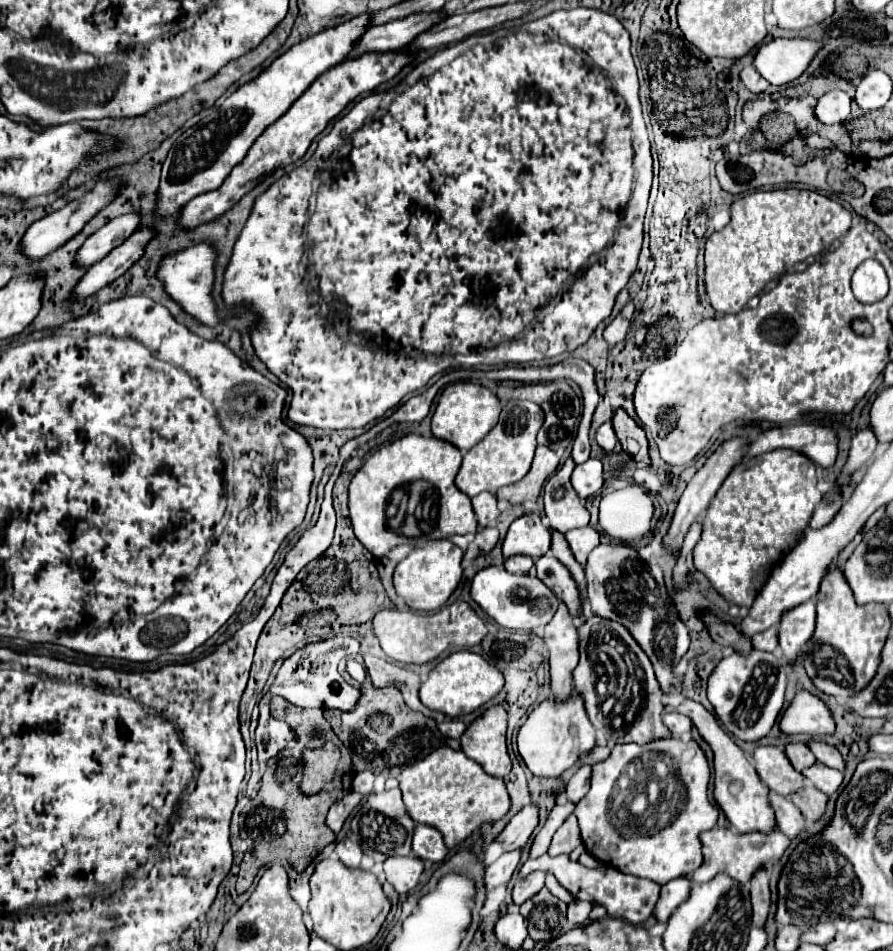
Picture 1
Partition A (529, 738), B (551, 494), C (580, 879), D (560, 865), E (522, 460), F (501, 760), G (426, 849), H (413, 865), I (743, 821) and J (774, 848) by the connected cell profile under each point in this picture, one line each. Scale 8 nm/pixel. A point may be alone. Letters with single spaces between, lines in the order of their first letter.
A
B
C D
E
F
G
H
I
J

